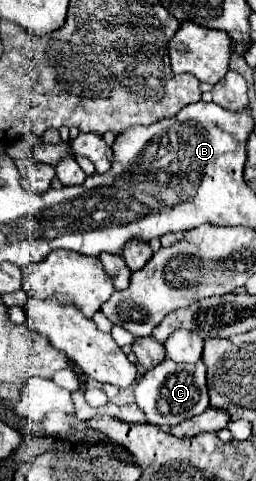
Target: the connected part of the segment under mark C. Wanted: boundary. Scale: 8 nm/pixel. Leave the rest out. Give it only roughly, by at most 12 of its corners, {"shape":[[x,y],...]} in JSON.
{"shape":[[166,358],[134,384],[160,428],[210,406],[206,366]]}

